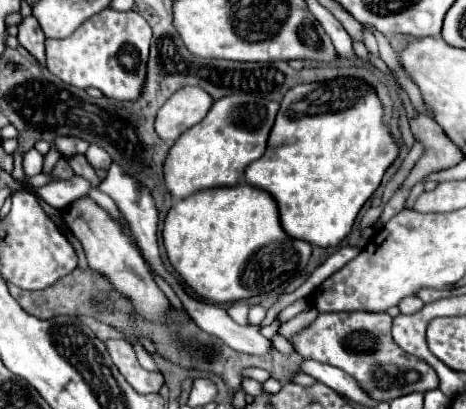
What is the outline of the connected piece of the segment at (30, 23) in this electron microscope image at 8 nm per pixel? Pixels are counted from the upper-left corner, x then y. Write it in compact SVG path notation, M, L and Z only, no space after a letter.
M25 17L19 25L19 43L39 61L39 65L45 65L45 35L35 17Z

